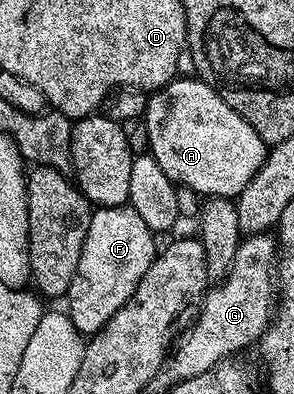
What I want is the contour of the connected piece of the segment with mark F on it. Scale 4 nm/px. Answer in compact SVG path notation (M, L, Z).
M130 206L95 208L92 211L89 230L81 246L81 258L65 297L66 311L85 337L91 338L99 333L109 318L129 302L133 290L137 290L137 282L145 278L145 270L149 270L156 258L155 240L156 233Z

